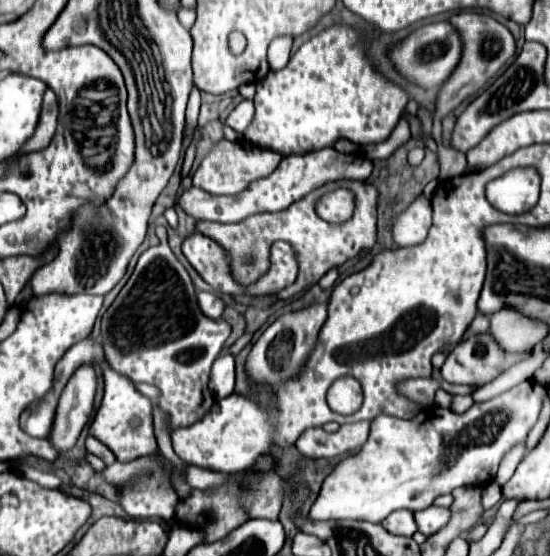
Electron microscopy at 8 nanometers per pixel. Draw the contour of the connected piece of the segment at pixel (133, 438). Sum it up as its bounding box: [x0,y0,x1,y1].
[90,365,158,463]

